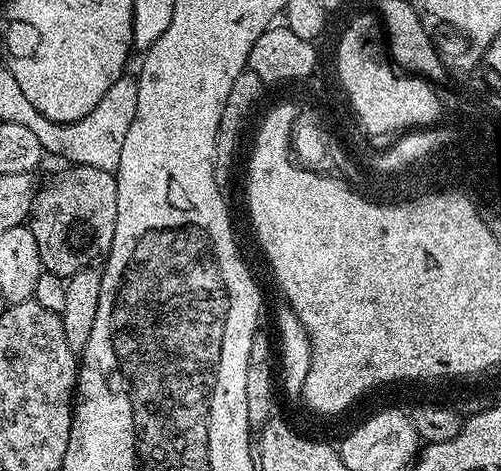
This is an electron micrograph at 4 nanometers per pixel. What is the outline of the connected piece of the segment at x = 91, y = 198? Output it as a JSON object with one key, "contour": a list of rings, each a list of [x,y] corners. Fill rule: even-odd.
{"contour":[[[74,165],[66,168],[64,175],[59,175],[48,187],[40,186],[35,196],[33,214],[29,220],[29,228],[37,241],[40,250],[40,260],[44,271],[52,271],[60,277],[70,277],[81,269],[92,266],[95,258],[106,256],[111,247],[115,222],[117,221],[117,181],[114,174],[105,169],[92,167],[77,167]]]}

